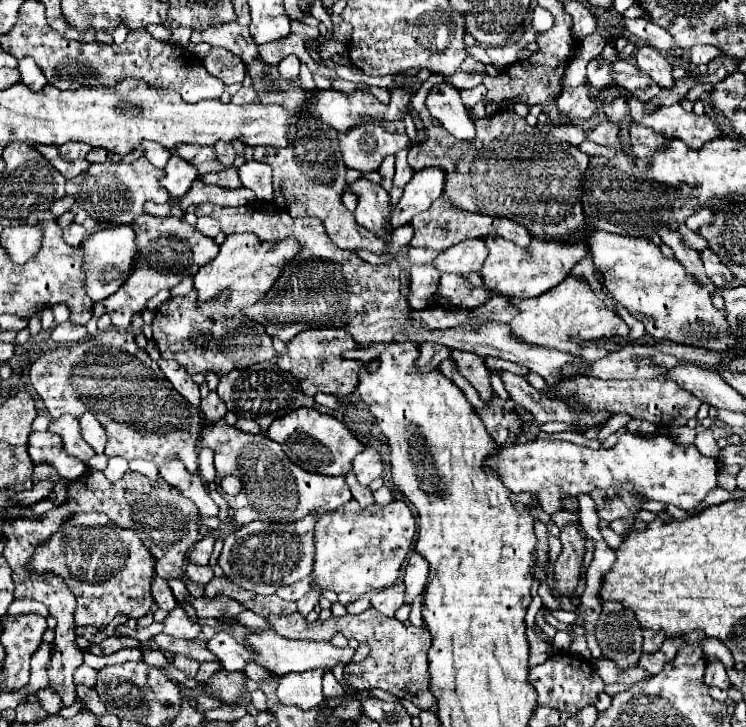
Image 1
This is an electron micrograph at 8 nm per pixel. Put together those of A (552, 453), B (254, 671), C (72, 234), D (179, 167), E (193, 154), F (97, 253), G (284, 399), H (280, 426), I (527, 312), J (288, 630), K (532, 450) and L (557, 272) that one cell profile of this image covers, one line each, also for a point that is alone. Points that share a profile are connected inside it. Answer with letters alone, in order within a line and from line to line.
A K
B
C
D
E
F
G
H
I
J
L

